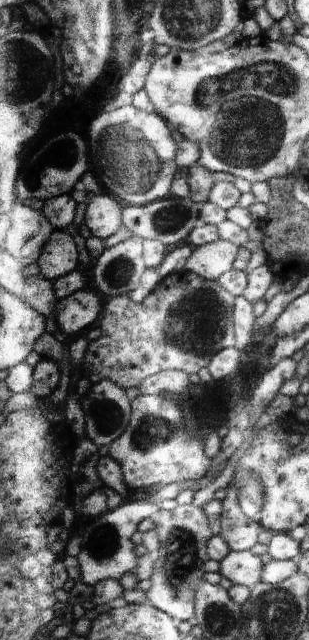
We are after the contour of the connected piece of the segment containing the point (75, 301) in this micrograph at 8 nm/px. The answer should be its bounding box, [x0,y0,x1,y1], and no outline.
[56,291,104,335]

